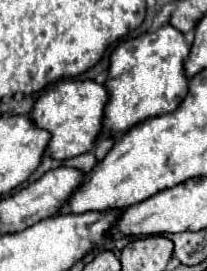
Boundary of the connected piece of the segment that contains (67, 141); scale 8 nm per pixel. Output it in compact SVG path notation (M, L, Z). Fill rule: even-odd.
M58 80L50 86L34 104L32 120L52 134L48 152L56 160L68 160L90 152L102 130L104 106L108 102L108 92L104 84L94 80Z

